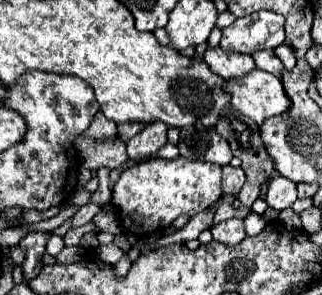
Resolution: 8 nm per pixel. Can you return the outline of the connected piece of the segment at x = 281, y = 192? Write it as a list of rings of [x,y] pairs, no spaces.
[[[275,177],[271,183],[269,183],[269,191],[267,191],[267,205],[275,211],[283,211],[283,209],[289,209],[297,199],[297,185],[285,177]]]

